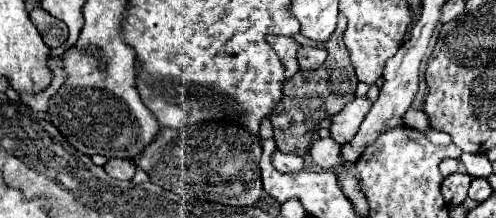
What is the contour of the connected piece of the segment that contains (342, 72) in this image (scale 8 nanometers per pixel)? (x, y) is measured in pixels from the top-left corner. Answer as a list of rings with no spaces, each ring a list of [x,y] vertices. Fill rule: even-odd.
[[[338,18],[338,26],[336,26],[334,34],[326,42],[328,58],[320,68],[300,70],[298,74],[294,74],[290,80],[284,82],[284,88],[282,88],[284,96],[270,114],[270,120],[274,124],[274,138],[276,138],[278,150],[284,154],[300,154],[302,156],[304,148],[298,148],[298,144],[302,142],[298,138],[306,136],[310,140],[320,130],[320,126],[318,126],[320,120],[336,116],[346,104],[350,104],[356,98],[354,92],[356,92],[358,78],[354,74],[354,68],[352,68],[350,58],[348,58],[348,50],[346,50],[344,40],[342,40],[344,26],[346,26],[344,18]]]

